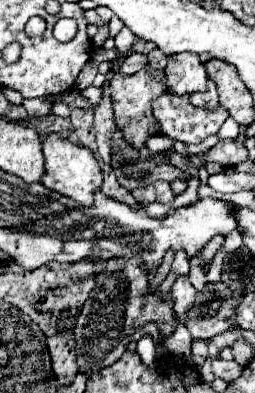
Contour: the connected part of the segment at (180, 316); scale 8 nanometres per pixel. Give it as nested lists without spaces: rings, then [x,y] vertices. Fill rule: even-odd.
[[[183,276],[183,280],[175,282],[175,288],[171,290],[171,300],[173,300],[173,312],[177,314],[177,320],[181,324],[185,324],[187,320],[187,312],[193,308],[195,304],[195,294],[197,290],[193,288],[193,284],[189,282],[187,276]]]

